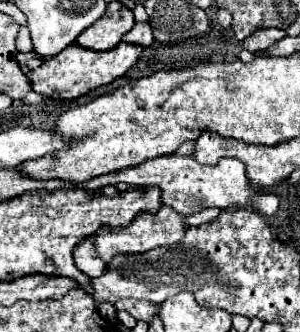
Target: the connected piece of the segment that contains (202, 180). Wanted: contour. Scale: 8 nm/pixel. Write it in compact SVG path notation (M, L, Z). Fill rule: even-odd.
M170 154L166 158L154 158L150 162L142 162L142 166L118 170L114 174L98 176L90 180L88 184L74 184L70 186L70 190L80 186L88 190L100 190L102 186L116 186L120 182L128 186L160 186L162 202L182 216L184 214L192 216L196 212L202 212L204 208L226 210L226 208L234 208L234 206L240 208L248 204L252 204L252 208L262 212L264 216L272 216L278 210L278 200L280 200L272 192L260 192L250 188L250 182L244 174L244 166L236 158L224 158L218 166L206 166L206 164L194 162L194 158L190 156L176 156L176 154Z

